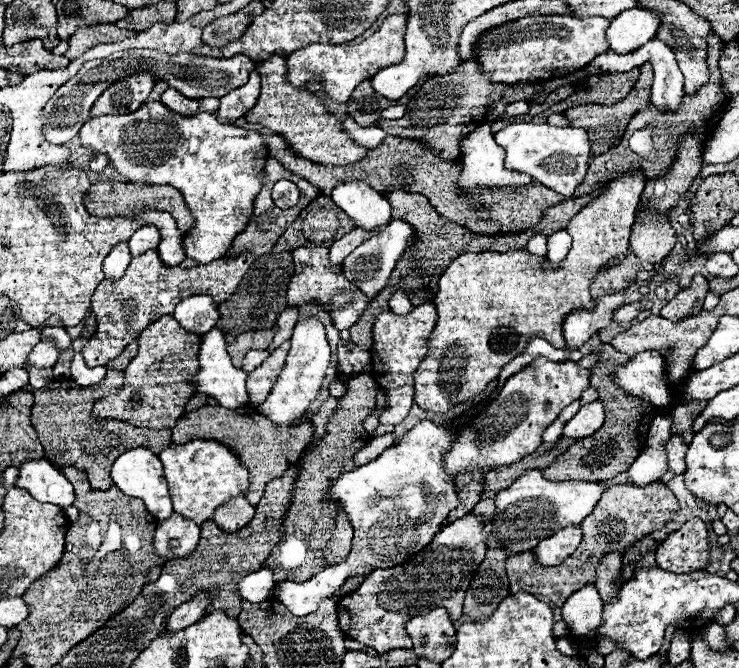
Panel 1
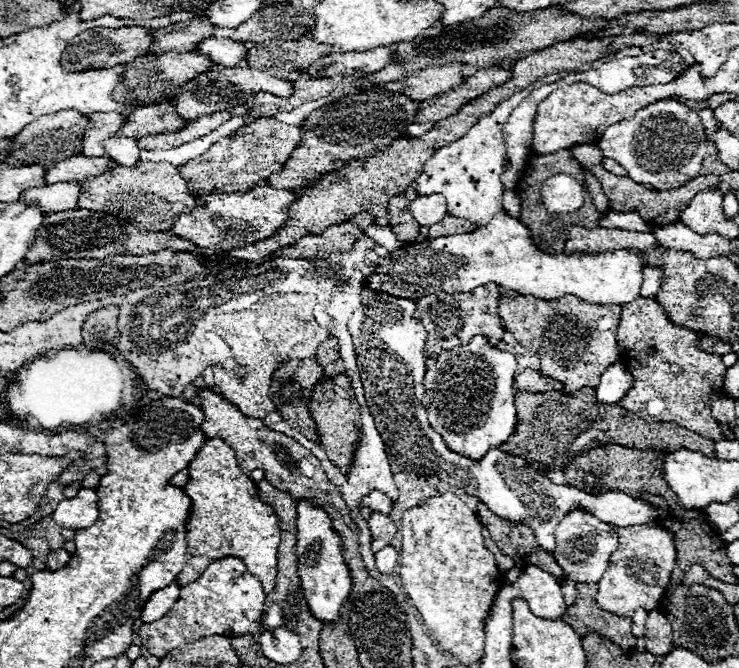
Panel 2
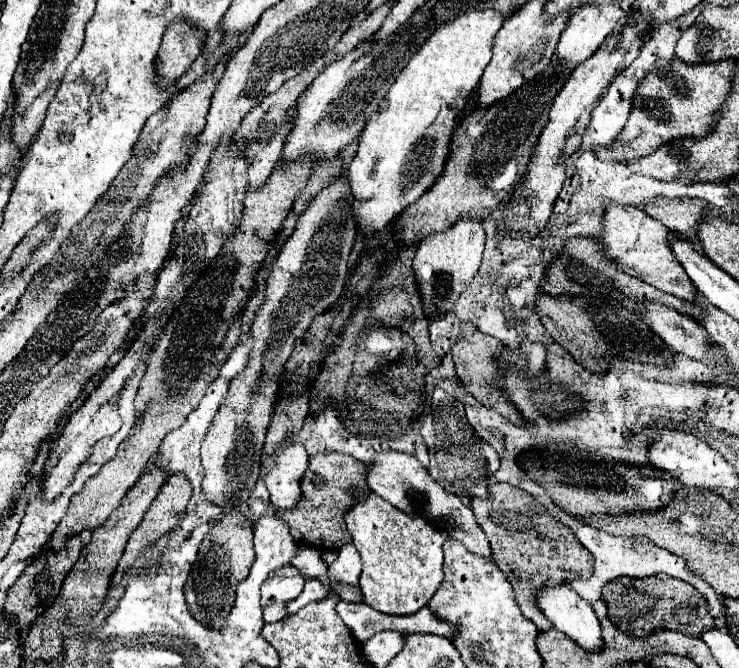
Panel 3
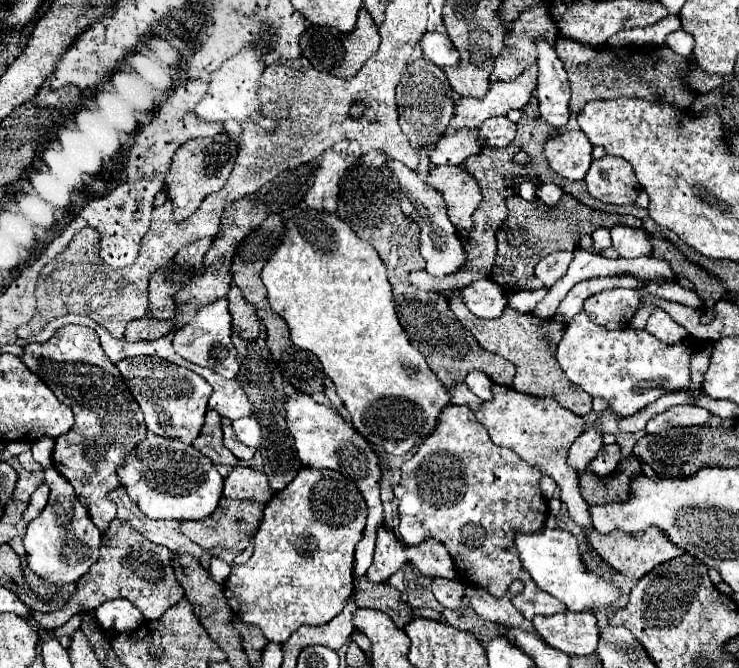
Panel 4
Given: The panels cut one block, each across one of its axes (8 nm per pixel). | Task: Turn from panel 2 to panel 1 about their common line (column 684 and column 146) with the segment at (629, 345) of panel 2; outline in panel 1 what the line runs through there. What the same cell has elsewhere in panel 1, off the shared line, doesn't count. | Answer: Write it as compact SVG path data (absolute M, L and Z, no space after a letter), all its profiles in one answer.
M164 316L150 324L140 336L138 356L124 370L124 386L120 392L98 400L92 408L94 418L114 418L140 428L170 430L184 414L186 402L194 396L190 378L198 370L200 336L186 332L172 316Z

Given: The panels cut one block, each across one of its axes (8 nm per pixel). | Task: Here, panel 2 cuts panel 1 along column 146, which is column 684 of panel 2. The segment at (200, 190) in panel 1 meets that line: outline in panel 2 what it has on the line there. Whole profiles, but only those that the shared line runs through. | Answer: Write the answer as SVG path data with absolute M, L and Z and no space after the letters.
M658 100L640 108L632 120L620 120L606 128L598 144L606 158L614 158L628 170L634 182L650 184L656 190L680 188L696 178L710 146L698 114L676 100Z

